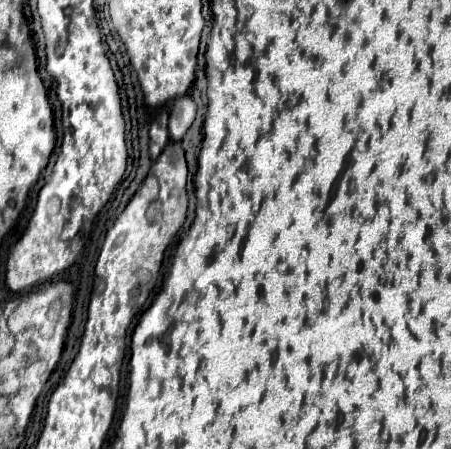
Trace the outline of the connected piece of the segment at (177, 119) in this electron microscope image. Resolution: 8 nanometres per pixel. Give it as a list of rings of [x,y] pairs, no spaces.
[[[185,94],[185,98],[175,98],[173,100],[171,118],[169,118],[171,140],[181,140],[183,138],[183,134],[187,132],[187,128],[195,120],[195,110],[197,110],[197,104],[193,102],[193,98],[189,94]]]

